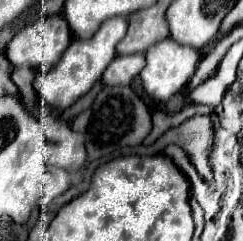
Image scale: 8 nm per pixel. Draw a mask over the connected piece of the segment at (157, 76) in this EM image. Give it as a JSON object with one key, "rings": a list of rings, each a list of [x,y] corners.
{"rings":[[[165,38],[155,42],[147,52],[147,66],[141,70],[143,88],[149,98],[167,102],[177,94],[193,76],[199,64],[199,52],[175,44],[175,40]]]}

